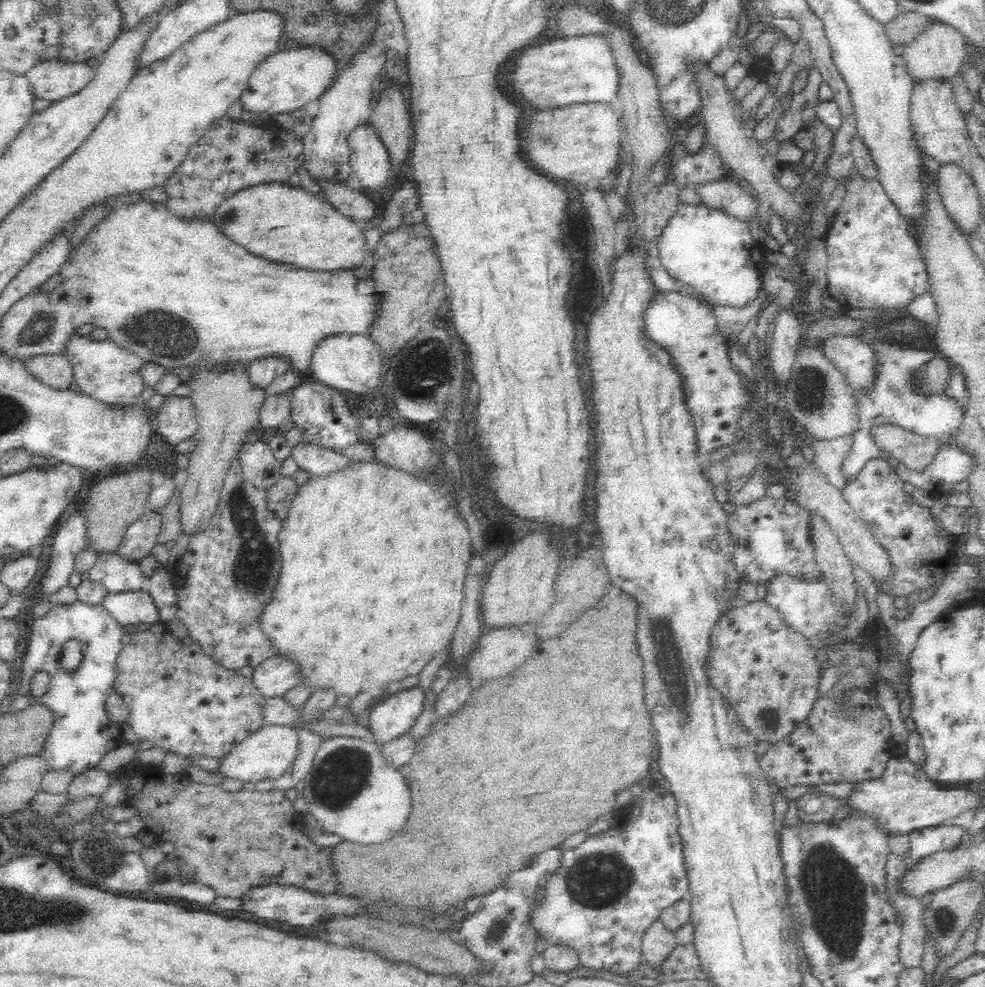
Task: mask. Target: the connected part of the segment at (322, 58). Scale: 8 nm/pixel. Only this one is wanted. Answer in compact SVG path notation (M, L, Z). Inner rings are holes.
M320 43L296 45L292 49L287 47L257 64L240 97L244 101L244 108L250 112L266 112L272 117L278 113L289 113L320 98L346 65L344 59L338 59Z

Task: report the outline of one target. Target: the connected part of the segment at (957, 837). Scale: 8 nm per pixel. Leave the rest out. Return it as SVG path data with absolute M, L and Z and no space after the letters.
M936 824L910 832L912 850L910 850L914 863L927 854L937 850L946 850L959 843L965 837L965 831L958 825Z

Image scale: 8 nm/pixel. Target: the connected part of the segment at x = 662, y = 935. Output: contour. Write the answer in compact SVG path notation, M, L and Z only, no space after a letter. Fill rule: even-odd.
M658 920L644 934L642 940L643 962L652 970L659 970L676 947L674 934L664 929Z

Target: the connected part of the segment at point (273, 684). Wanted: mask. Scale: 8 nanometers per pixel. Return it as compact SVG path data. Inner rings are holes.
M277 653L254 668L253 680L269 698L284 694L307 680L304 666L293 656Z

